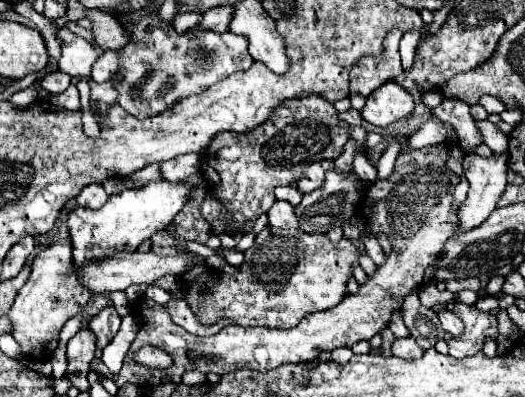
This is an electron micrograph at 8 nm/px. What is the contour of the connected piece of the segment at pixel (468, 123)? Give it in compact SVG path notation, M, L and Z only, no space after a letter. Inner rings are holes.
M445 98L437 108L431 110L431 114L441 122L451 122L455 126L459 142L467 154L471 154L471 150L481 144L481 134L475 128L475 120L469 114L467 102L459 98Z

